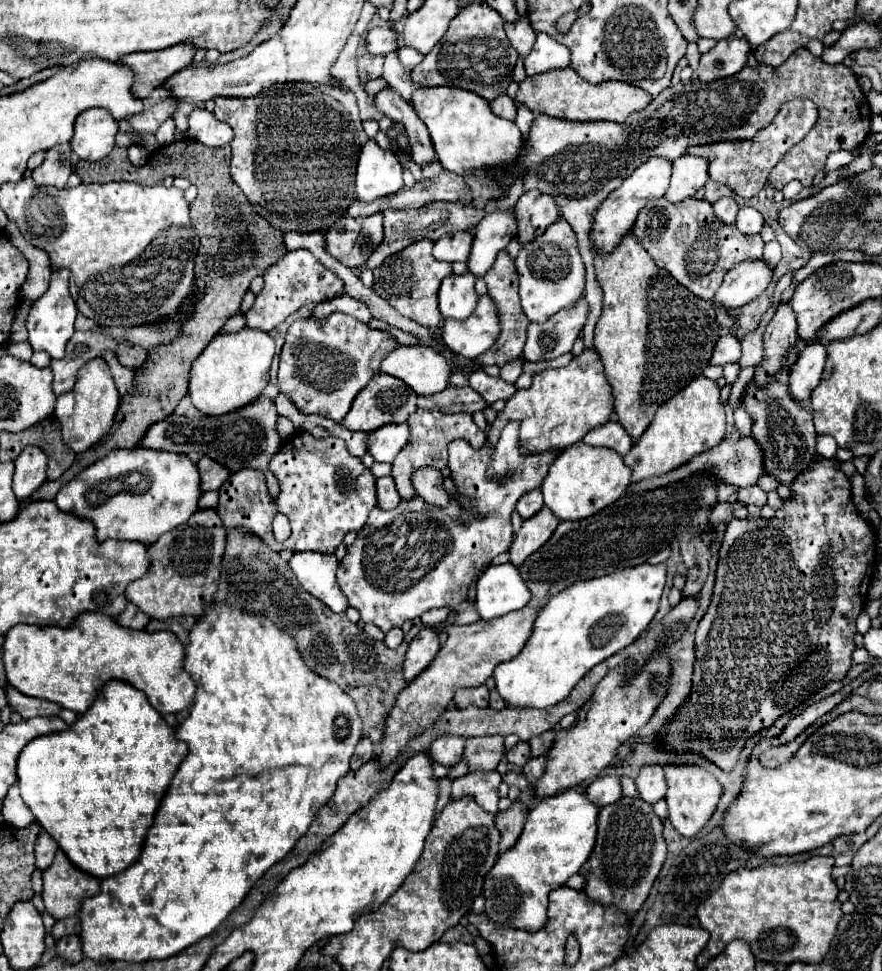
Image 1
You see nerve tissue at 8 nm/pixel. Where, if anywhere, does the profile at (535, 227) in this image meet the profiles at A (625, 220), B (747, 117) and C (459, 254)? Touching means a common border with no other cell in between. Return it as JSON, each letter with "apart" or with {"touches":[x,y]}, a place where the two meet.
{"A":"apart","B":{"touches":[549,196]},"C":"apart"}

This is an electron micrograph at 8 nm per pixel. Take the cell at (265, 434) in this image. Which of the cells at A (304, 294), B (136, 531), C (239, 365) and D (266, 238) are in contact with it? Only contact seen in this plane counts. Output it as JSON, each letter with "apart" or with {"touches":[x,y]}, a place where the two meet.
{"A":"apart","B":{"touches":[163,450]},"C":{"touches":[231,411]},"D":{"touches":[151,425]}}

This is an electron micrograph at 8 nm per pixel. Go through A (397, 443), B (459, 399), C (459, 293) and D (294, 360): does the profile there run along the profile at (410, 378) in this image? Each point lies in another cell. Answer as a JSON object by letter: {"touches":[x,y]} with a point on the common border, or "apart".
{"A":"apart","B":{"touches":[435,393]},"C":"apart","D":{"touches":[386,356]}}

